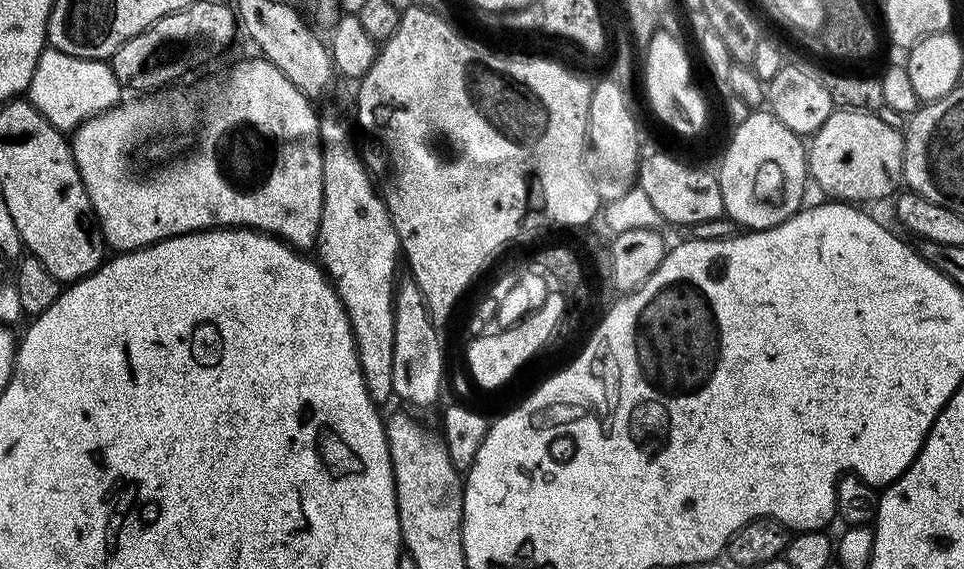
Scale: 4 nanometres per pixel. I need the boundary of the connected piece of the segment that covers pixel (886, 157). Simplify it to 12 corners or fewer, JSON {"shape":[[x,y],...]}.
{"shape":[[838,108],[809,143],[809,177],[846,204],[891,197],[903,133]]}

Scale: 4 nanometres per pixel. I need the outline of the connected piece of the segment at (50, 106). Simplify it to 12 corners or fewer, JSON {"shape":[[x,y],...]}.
{"shape":[[48,46],[26,99],[71,134],[121,103],[108,60]]}

